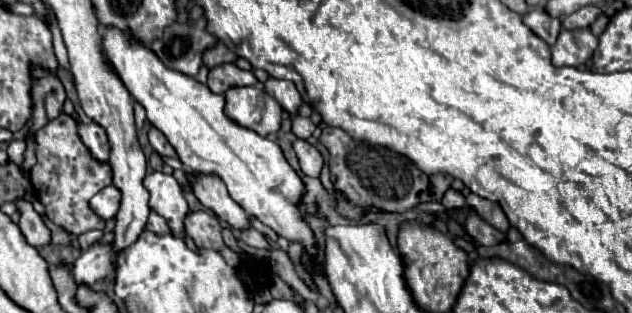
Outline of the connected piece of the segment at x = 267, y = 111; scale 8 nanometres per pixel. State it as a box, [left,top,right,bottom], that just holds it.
[224,86,282,136]

